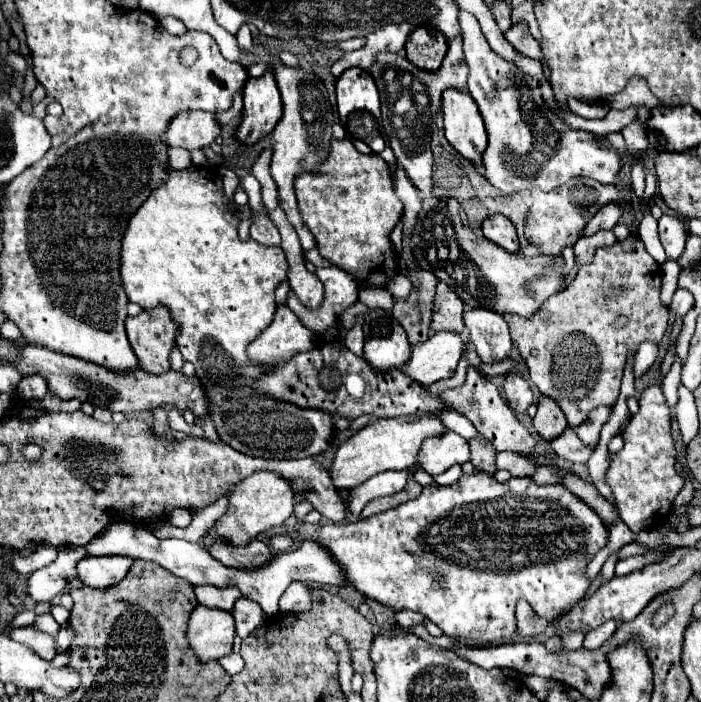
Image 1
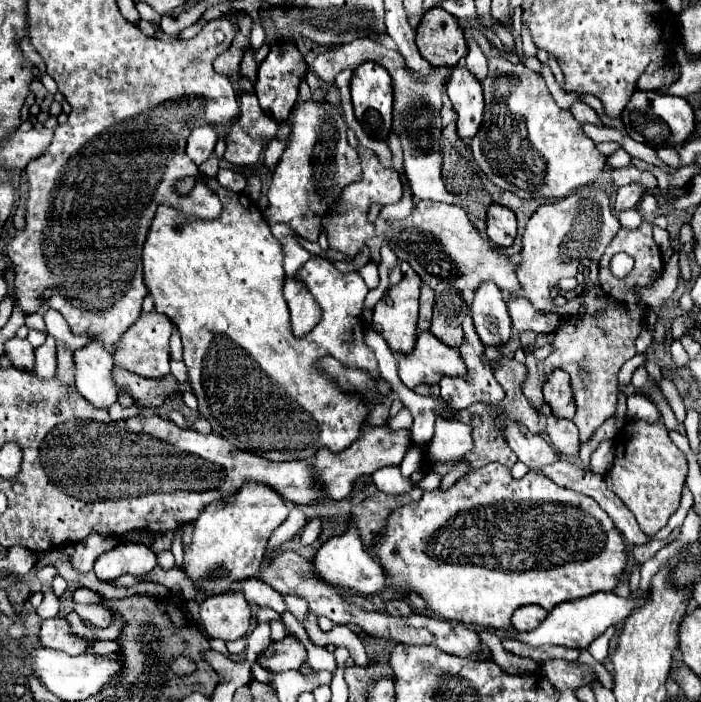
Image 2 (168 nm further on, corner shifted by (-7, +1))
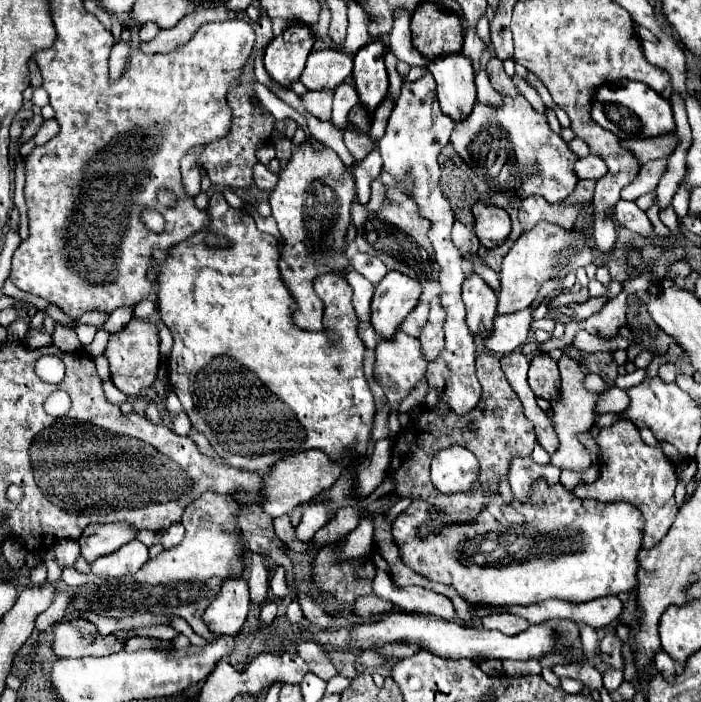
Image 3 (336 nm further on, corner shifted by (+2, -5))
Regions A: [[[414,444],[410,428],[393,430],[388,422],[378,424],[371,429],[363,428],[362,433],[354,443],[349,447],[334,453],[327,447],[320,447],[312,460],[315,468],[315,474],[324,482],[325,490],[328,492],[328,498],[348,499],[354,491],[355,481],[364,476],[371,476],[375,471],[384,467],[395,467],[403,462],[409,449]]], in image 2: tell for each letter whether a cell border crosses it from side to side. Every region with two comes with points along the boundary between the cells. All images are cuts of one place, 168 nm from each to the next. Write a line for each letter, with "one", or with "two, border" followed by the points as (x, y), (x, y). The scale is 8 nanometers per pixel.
A: one

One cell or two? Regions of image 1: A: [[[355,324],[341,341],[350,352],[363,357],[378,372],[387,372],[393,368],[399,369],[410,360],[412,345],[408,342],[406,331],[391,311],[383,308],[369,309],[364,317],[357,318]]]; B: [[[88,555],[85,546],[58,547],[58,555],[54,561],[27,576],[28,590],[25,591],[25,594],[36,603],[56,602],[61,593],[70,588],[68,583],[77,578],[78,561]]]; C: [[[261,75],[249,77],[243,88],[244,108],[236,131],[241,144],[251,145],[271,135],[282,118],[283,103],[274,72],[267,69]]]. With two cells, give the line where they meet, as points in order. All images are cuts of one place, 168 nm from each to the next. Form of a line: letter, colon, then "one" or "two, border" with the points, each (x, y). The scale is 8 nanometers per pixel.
A: two, border (363, 317), (364, 337), (363, 356)
B: one
C: one

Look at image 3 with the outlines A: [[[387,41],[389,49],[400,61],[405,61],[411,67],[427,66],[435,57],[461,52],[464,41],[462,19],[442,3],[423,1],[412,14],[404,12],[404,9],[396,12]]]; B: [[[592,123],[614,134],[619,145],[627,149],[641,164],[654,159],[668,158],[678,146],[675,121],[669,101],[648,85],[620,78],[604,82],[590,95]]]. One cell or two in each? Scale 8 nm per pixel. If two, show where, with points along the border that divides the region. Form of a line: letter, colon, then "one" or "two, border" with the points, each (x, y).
A: two, border (411, 14), (409, 16), (411, 43), (428, 62)
B: two, border (674, 132), (657, 136), (628, 137), (619, 140)

